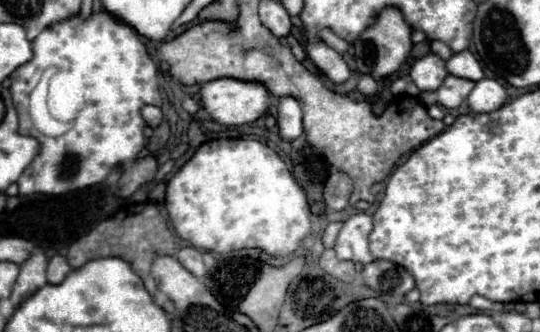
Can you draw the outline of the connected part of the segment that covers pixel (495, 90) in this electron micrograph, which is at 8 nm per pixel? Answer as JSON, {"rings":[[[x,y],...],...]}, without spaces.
{"rings":[[[495,79],[477,81],[475,89],[469,95],[469,107],[473,113],[491,113],[503,107],[509,101],[507,89]]]}

